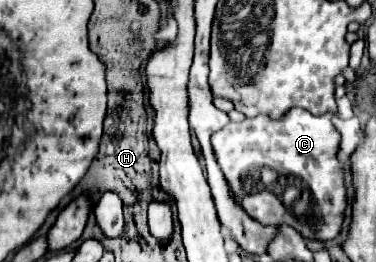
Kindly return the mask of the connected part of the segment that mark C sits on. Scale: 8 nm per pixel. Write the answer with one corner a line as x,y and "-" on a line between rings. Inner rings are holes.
293,107
289,109
281,119
271,119
267,115
259,115
255,119
245,119
241,123
229,123
223,129
219,129
217,133
213,133
211,137
211,147
215,153
215,159
219,163
219,169
225,177
225,181
231,187
231,193
235,195
237,203
241,205
241,209
253,217
255,221
263,223
263,225
291,225
293,229
297,229
305,239
313,239
313,241
331,241
341,233
343,221
345,221
345,209
347,209
347,191
345,191
345,175
343,175
343,165
339,161
339,141
341,135
335,129
335,125
331,123
331,119
337,117
337,113
325,113
325,115
311,115
305,109
-
261,167
269,167
273,171
277,171
279,175
305,175
303,183
309,189
309,209
303,213
295,213
291,209
287,209
283,205
283,201
273,195
273,193
247,193
245,191
245,177
251,171
257,171

